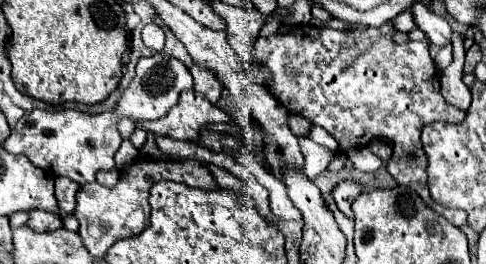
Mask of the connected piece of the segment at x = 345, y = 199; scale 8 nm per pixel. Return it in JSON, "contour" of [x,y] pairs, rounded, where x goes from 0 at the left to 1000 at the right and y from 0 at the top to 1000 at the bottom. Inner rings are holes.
{"contour":[[[704,689],[704,697],[695,697],[691,712],[687,712],[687,727],[683,727],[683,750],[687,750],[687,765],[691,765],[691,780],[695,780],[695,795],[708,811],[708,818],[728,818],[724,811],[724,765],[733,758],[733,742],[745,727],[745,705],[737,705],[737,697],[728,697],[728,689]]]}

